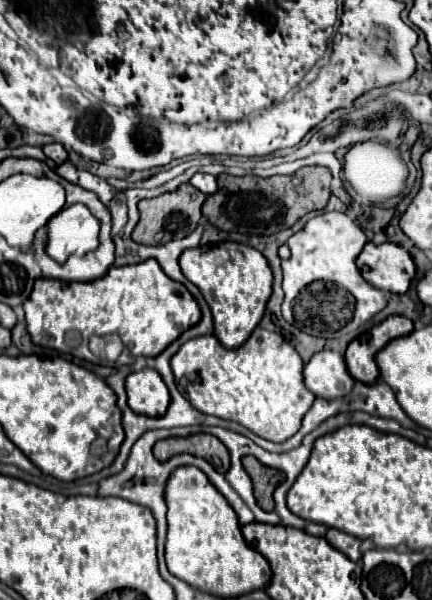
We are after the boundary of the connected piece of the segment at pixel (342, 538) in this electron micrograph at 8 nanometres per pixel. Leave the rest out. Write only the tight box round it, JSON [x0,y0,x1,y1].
[326,529,362,563]

